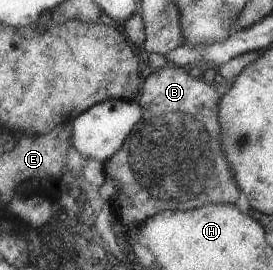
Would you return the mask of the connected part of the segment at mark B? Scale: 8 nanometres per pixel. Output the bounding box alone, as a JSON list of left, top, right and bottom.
[104,64,239,228]

